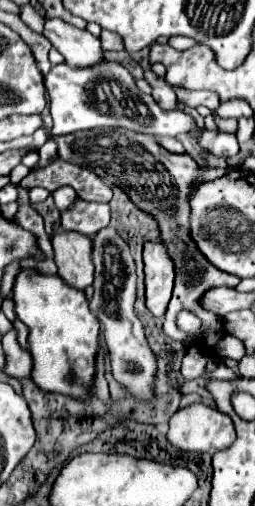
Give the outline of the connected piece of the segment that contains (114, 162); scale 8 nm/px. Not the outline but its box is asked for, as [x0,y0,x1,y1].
[53,128,239,350]

